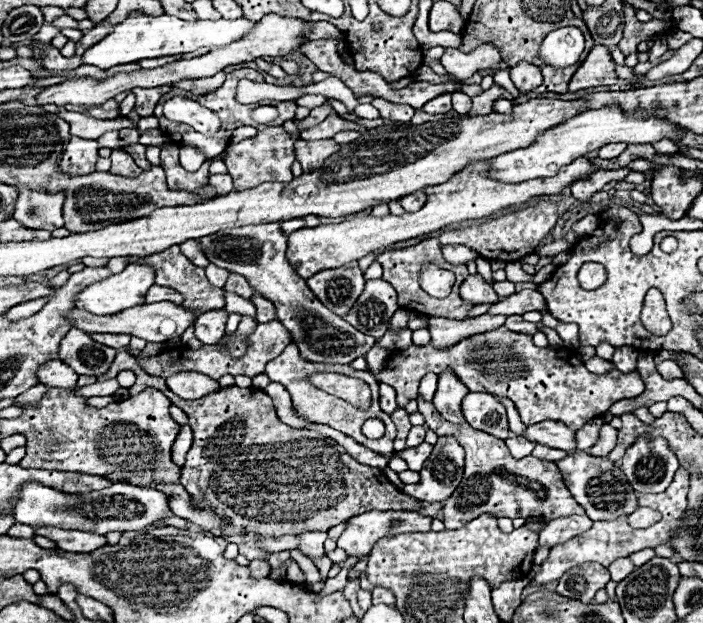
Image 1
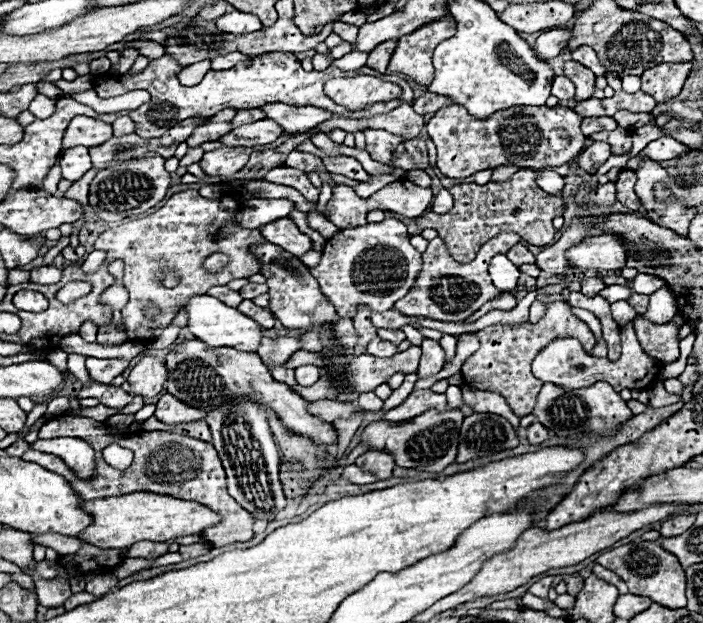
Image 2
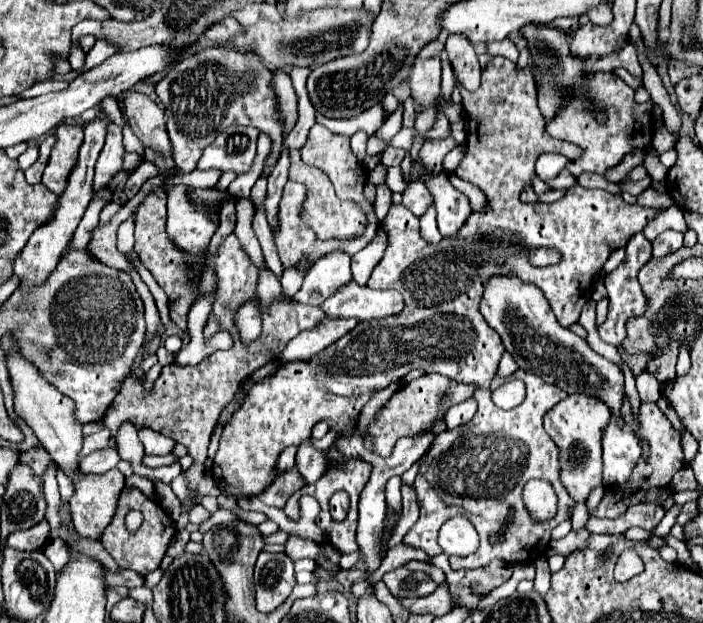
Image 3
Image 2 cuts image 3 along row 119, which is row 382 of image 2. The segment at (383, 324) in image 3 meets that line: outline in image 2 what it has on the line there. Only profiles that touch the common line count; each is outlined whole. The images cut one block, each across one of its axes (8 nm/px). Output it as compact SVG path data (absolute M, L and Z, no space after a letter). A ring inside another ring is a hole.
M548 302L548 304L562 304L562 306L546 306L542 320L536 324L530 324L530 322L522 322L518 326L494 324L484 330L478 330L476 338L480 340L480 348L474 354L470 354L466 362L462 364L462 376L466 384L478 390L490 390L490 392L502 394L512 406L516 416L526 416L534 410L536 396L542 388L542 382L534 378L530 372L530 364L534 356L540 352L540 348L550 344L550 340L562 338L562 336L578 338L586 352L590 352L592 346L596 344L586 322L578 320L566 302Z

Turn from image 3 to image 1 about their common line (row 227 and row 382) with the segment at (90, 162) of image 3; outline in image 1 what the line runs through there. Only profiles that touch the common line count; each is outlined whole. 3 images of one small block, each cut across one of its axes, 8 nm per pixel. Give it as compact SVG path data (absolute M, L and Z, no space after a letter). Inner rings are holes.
M50 360L38 370L38 382L50 388L76 388L78 374L62 360Z

